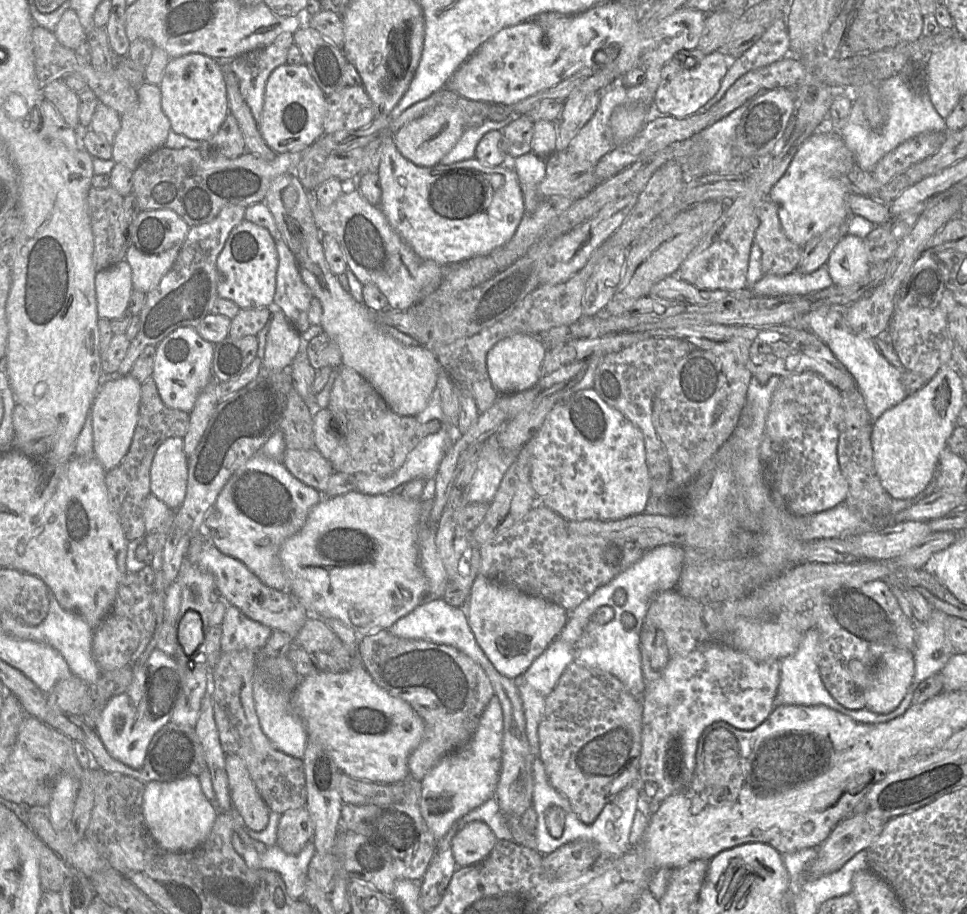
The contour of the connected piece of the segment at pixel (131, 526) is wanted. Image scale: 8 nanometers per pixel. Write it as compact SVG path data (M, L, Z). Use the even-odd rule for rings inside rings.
M152 378L141 383L138 421L130 448L116 467L105 471L105 483L110 502L118 516L124 535L129 541L142 540L147 533L144 506L146 498L151 493L150 470L158 447L168 438L178 437L183 439L188 427L189 414L164 404Z

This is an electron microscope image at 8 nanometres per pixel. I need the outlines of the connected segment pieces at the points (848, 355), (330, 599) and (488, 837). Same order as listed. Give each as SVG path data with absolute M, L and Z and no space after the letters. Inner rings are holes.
M824 305L802 315L801 318L794 317L786 325L812 332L832 351L853 376L874 423L886 410L896 406L907 396L901 381L905 370L892 366L881 355L873 339L851 330L845 318L846 308L845 306Z
M357 491L323 498L308 513L302 529L289 537L279 550L279 558L284 567L288 582L288 592L294 596L306 609L310 617L321 619L337 619L359 637L376 634L381 630L390 629L400 618L404 617L420 604L428 593L428 580L419 566L418 535L420 530L420 502L418 500L405 499L394 494L367 495Z
M475 821L458 829L452 837L451 849L457 865L466 867L483 861L497 841L486 823Z

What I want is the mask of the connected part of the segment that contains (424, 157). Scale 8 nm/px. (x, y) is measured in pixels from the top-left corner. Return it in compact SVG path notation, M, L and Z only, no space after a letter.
M439 105L424 116L408 122L394 133L394 141L399 153L407 160L422 167L440 163L460 138L464 131L463 113L457 106Z

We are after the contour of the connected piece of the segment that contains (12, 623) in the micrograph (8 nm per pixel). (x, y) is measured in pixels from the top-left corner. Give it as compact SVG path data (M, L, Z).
M50 588L49 602L47 616L37 625L28 625L11 614L2 613L1 623L4 631L20 639L34 640L50 645L64 657L72 675L87 682L97 681L103 673L93 655L91 627L84 618L62 607Z

